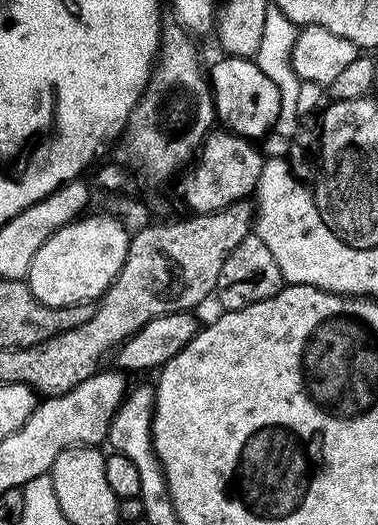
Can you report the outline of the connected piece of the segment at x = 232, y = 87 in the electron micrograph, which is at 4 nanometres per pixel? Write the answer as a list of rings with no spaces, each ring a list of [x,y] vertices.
[[[229,55],[223,60],[224,71],[214,75],[212,93],[216,97],[216,114],[227,130],[244,139],[260,141],[263,135],[277,130],[280,122],[280,101],[278,86],[262,73],[262,69],[252,59],[240,59],[237,55]]]

